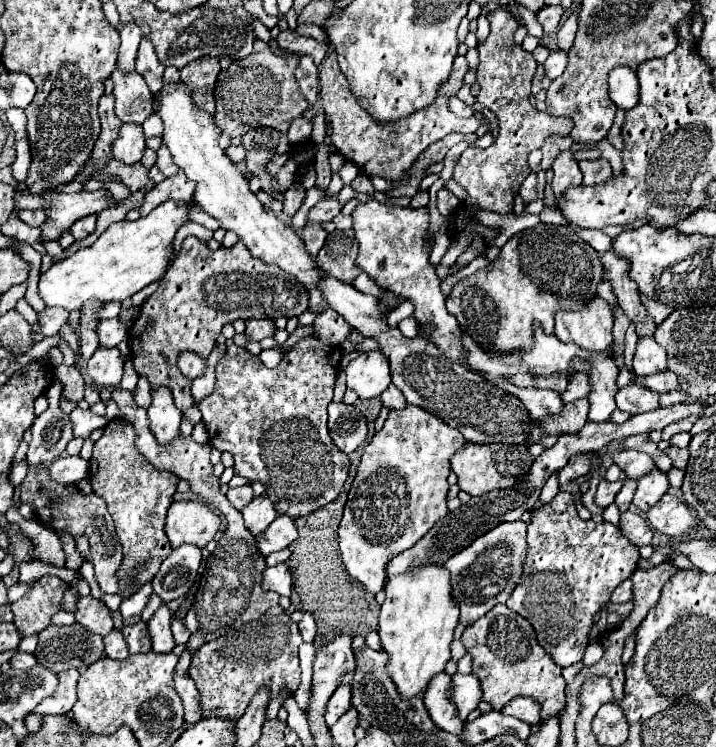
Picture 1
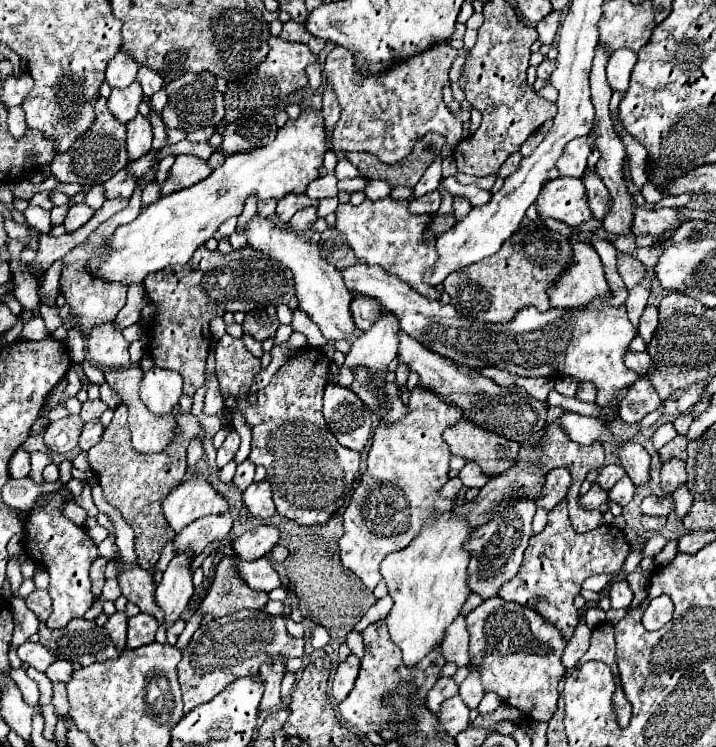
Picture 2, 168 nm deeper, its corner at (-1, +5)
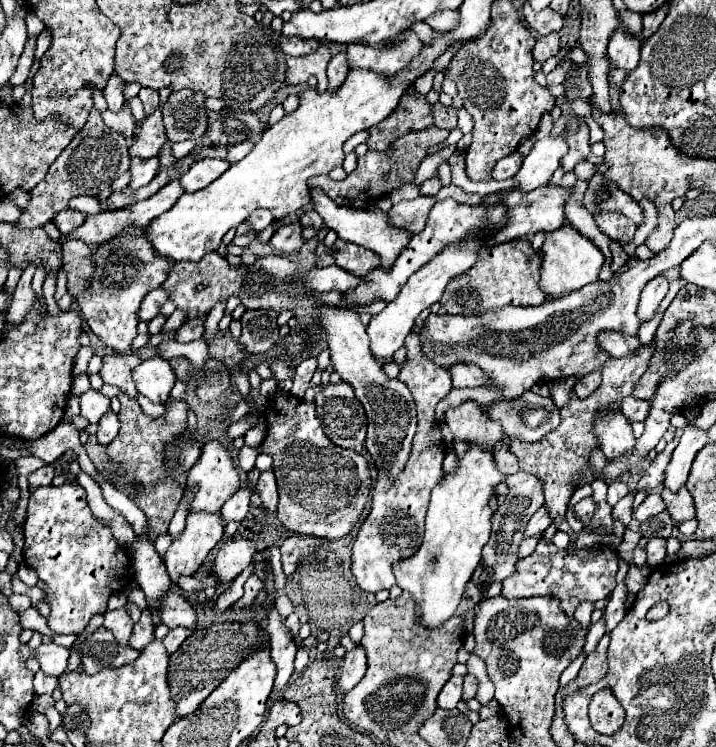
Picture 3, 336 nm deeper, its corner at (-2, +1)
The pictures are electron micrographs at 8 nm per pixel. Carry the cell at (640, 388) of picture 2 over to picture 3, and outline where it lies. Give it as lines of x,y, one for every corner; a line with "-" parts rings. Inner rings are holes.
628,396
628,400
622,402
622,414
626,416
626,420
630,424
634,422
644,422
648,418
648,412
650,412
650,402
646,400
636,400
634,396

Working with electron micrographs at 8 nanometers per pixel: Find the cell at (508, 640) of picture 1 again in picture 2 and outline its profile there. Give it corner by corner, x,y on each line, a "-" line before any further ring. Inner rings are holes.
499,596
483,600
483,604
479,604
475,610
471,610
467,614
467,630
471,634
469,654
471,654
471,660
479,664
485,692
497,692
505,704
515,706
531,720
549,722
549,718
557,710
557,698
559,698
557,684
565,674
565,668
561,664
561,656
567,646
567,640
563,638
561,630
555,628
555,624
547,622
533,608
521,606
517,602
507,602

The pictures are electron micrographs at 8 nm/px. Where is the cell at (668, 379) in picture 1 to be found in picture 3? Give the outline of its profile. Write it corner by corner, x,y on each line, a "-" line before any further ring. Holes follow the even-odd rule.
602,332
598,336
600,346
614,358
624,358
628,354
636,354
640,342
636,336
624,336
620,332

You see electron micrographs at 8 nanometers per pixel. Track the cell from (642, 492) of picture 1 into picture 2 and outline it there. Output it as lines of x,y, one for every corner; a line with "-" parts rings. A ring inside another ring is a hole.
623,440
615,446
615,454
619,456
621,466
631,476
633,484
637,484
637,486
647,484
651,456
645,452
645,448
641,444
631,442
631,440

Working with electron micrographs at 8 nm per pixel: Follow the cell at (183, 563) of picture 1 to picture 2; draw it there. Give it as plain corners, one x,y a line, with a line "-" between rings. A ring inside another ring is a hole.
231,510
217,514
217,516
203,516
195,520
191,526
183,528
175,536
175,550
181,552
183,548
195,548
195,556
203,552
203,548
213,540
223,540
233,526

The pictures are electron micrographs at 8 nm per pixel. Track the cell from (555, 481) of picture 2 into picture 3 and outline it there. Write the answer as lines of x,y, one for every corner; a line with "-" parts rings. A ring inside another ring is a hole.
542,506
532,518
530,518
530,524
528,524
528,532
526,536
540,536
548,526
550,526
550,516
548,516
548,510
546,506

